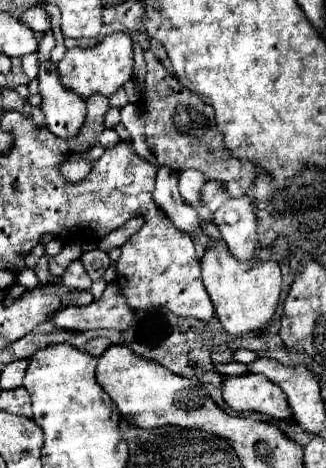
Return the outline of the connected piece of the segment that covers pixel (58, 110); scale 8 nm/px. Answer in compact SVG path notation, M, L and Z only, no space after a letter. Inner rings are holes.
M50 31L44 35L44 39L38 45L38 53L42 61L42 73L38 77L40 95L44 97L42 111L46 115L46 127L56 137L70 139L80 133L80 127L84 123L86 103L76 93L62 87L56 67L48 63L48 57L54 45L56 45L56 39Z

